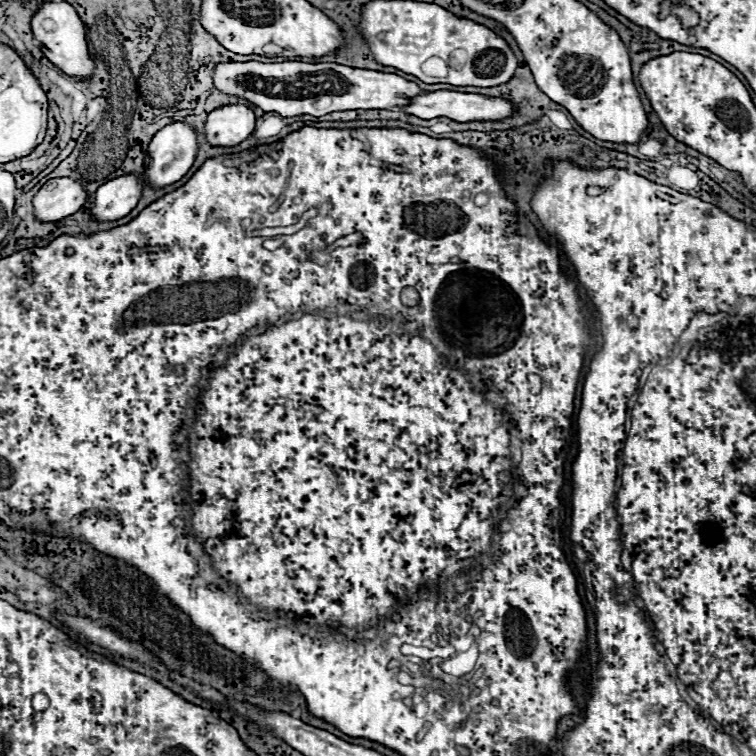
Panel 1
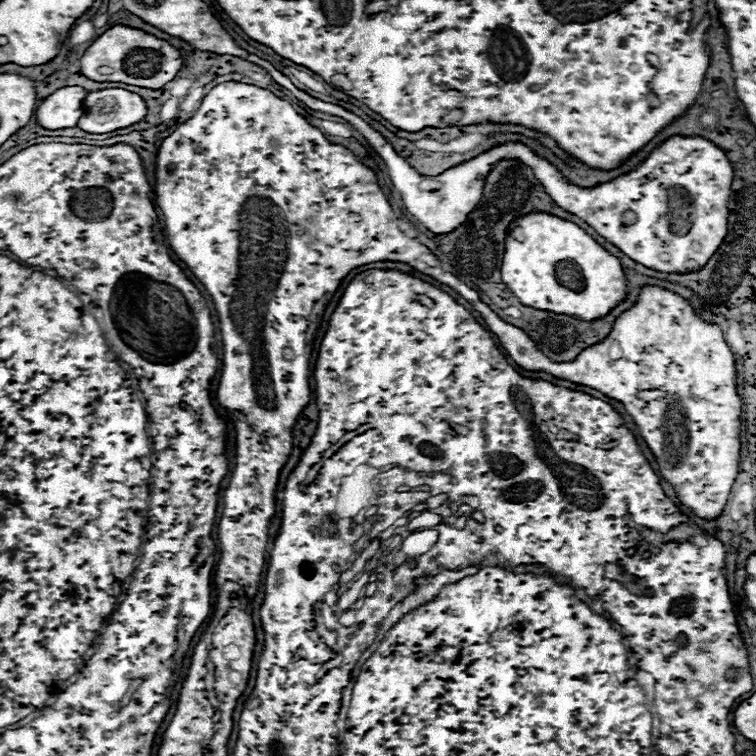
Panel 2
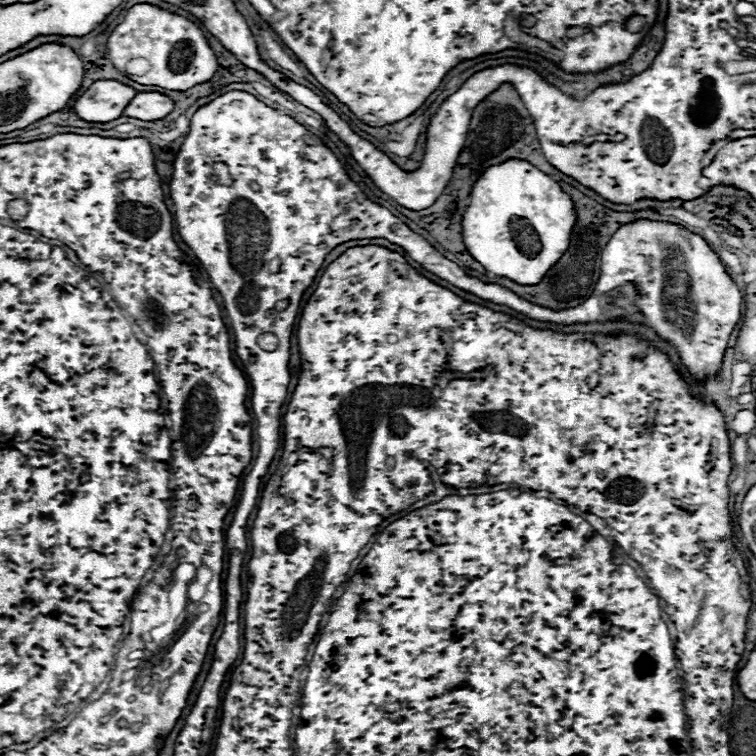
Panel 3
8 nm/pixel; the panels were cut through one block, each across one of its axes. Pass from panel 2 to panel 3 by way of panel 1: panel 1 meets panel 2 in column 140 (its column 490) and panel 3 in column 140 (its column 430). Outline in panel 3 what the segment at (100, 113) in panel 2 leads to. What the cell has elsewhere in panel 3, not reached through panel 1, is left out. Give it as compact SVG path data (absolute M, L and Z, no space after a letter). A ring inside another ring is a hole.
M138 92L124 108L124 116L140 120L160 120L174 110L174 102L160 92Z

